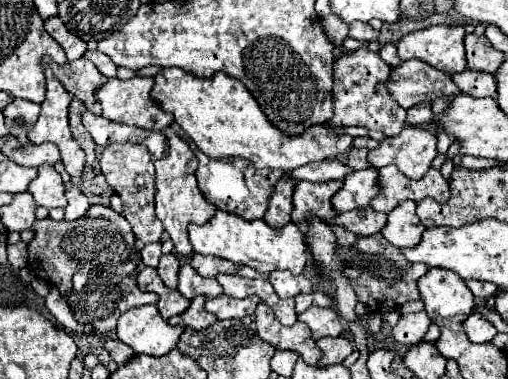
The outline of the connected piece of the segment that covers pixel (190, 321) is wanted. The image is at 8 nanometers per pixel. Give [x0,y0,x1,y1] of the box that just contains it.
[168,295,216,329]

